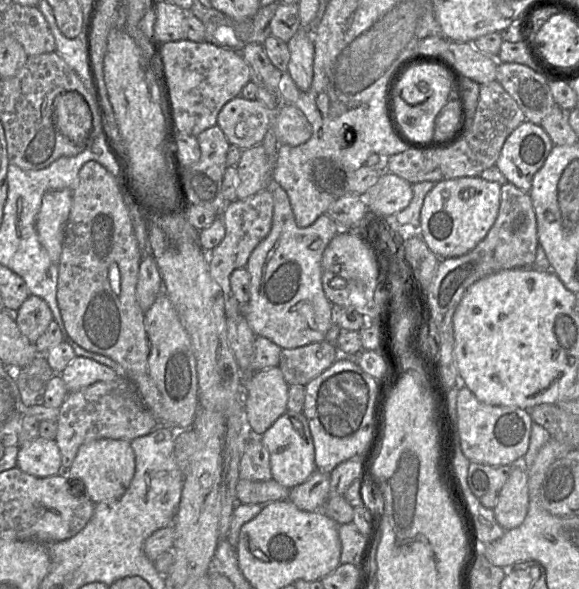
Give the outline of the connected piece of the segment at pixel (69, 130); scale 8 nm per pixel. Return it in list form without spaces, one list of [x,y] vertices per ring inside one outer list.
[[[76,91],[57,95],[52,105],[52,120],[59,132],[74,144],[82,144],[93,128],[92,113]]]

